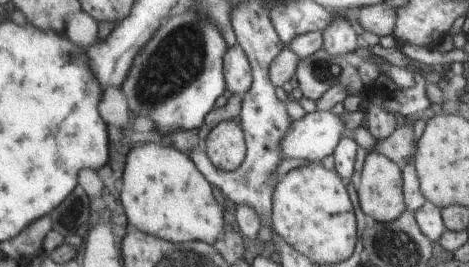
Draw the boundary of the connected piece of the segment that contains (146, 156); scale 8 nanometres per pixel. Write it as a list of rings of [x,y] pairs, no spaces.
[[[144,142],[140,148],[129,150],[123,168],[120,202],[132,229],[171,243],[194,240],[214,246],[222,232],[224,216],[212,194],[209,179],[198,172],[199,167],[192,161],[188,155],[162,142]]]

